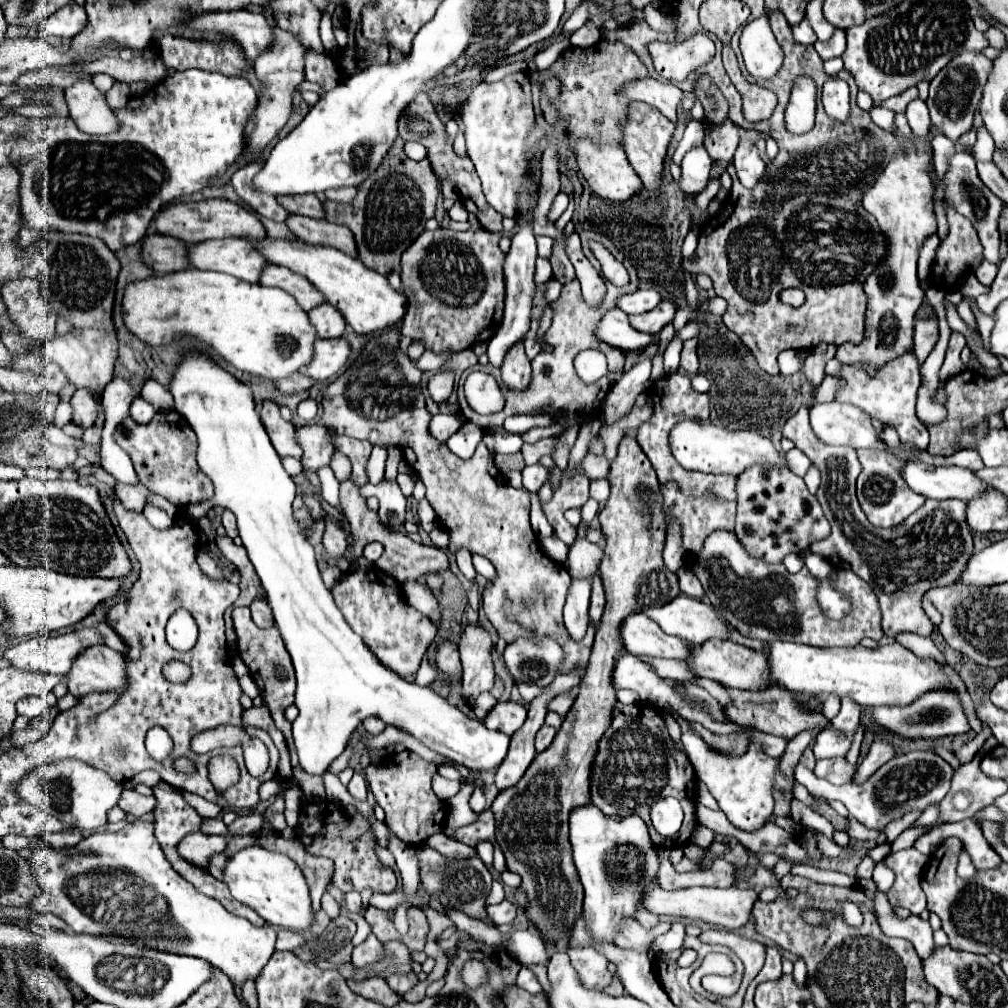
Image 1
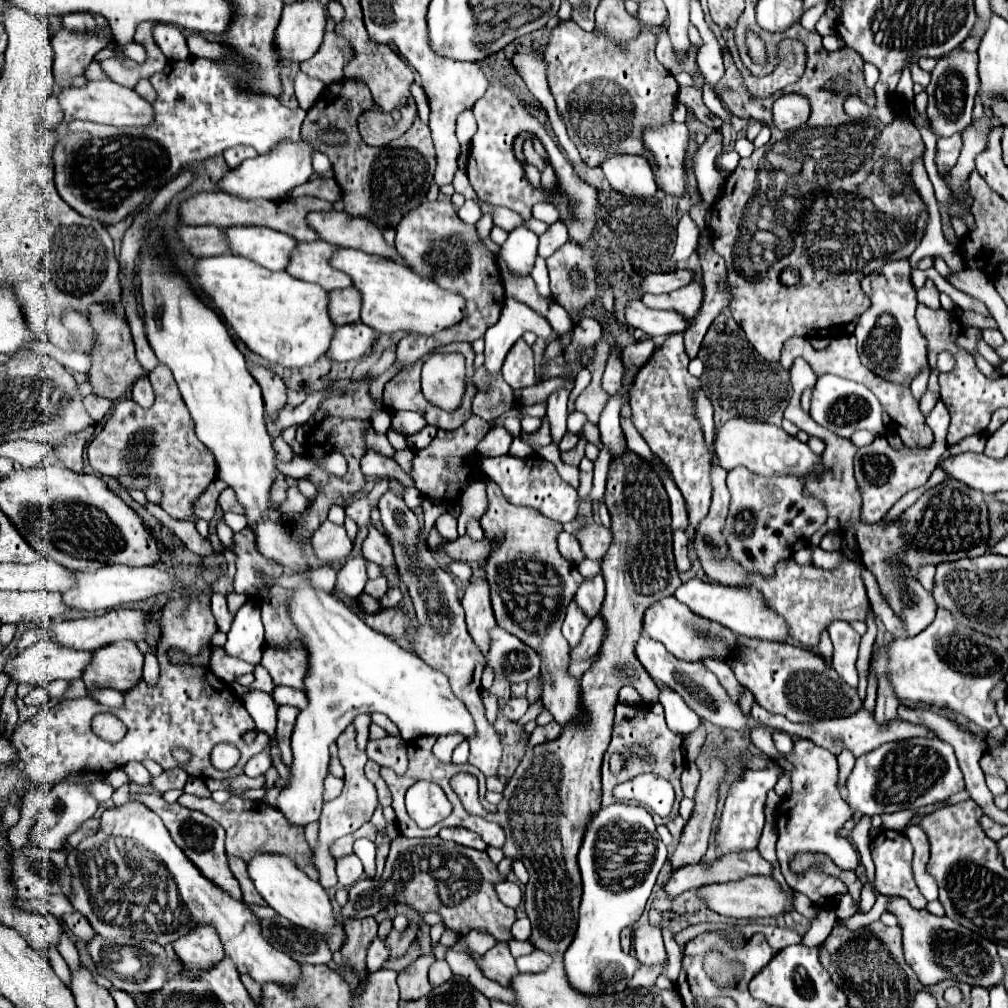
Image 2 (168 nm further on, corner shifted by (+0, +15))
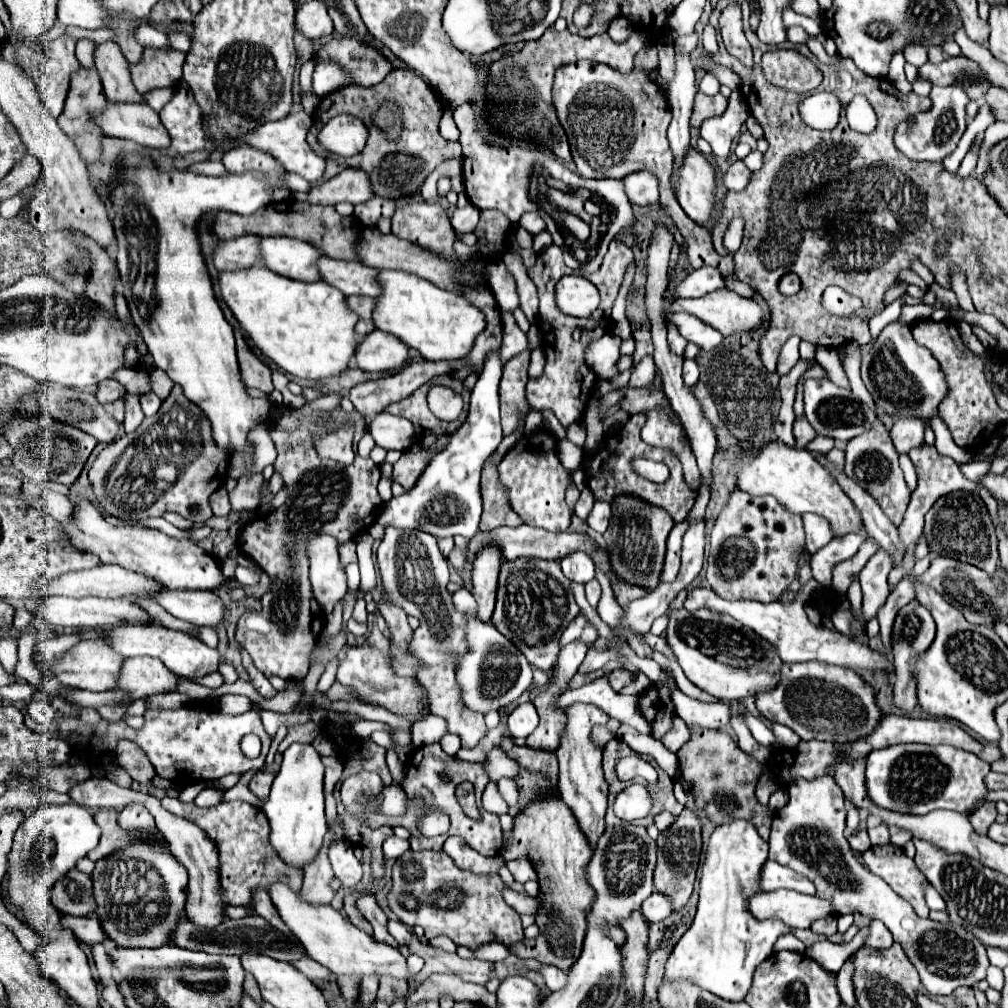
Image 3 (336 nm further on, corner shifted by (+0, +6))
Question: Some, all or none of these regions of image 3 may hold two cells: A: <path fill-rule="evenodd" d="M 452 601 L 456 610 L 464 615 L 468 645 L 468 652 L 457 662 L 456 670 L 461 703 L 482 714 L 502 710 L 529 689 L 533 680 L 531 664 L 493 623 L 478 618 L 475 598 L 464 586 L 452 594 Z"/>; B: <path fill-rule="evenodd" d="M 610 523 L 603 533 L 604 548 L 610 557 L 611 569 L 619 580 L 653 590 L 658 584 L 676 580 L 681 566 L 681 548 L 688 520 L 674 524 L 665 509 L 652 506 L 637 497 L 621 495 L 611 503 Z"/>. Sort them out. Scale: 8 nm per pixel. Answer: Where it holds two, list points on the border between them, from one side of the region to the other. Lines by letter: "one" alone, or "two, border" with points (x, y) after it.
A: one
B: two, border (674, 524), (665, 540), (665, 554), (660, 571), (660, 582)

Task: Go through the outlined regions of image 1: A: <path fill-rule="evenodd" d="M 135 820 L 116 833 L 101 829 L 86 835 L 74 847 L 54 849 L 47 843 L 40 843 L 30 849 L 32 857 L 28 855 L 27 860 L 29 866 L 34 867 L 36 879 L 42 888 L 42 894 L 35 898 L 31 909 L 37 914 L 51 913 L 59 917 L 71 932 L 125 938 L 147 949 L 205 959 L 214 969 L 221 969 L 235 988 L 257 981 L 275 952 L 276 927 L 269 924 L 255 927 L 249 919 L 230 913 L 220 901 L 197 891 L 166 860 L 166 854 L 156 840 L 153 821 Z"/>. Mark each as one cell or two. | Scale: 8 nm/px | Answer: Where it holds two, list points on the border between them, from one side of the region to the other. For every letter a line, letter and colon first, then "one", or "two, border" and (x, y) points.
A: one

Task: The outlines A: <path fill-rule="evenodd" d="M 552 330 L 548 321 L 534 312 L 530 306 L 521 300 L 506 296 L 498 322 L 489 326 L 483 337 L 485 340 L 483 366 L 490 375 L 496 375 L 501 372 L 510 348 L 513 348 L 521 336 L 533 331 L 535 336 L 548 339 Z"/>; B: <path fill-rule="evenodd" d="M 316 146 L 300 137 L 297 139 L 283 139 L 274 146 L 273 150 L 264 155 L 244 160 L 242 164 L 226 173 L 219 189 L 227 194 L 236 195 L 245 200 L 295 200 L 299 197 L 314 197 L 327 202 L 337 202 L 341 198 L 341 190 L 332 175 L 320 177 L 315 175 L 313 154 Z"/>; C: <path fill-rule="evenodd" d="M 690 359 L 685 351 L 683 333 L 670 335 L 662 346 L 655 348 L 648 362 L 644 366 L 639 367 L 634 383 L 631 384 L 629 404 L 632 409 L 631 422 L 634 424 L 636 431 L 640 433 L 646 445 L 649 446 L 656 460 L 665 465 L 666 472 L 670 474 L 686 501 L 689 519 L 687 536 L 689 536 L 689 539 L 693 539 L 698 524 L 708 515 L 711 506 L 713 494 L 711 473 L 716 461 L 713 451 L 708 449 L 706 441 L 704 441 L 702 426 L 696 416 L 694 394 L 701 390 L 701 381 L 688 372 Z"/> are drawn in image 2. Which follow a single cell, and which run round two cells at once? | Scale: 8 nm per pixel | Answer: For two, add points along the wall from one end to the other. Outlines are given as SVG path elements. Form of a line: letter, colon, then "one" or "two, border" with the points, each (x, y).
A: one
B: two, border (315, 176), (293, 187), (287, 193), (287, 197)
C: one

